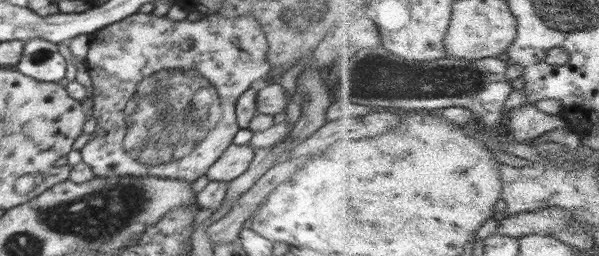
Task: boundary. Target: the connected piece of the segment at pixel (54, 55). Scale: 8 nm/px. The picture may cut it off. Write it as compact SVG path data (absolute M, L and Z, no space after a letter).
M33 38L25 41L20 62L16 71L37 81L60 82L66 76L66 59L53 42Z

